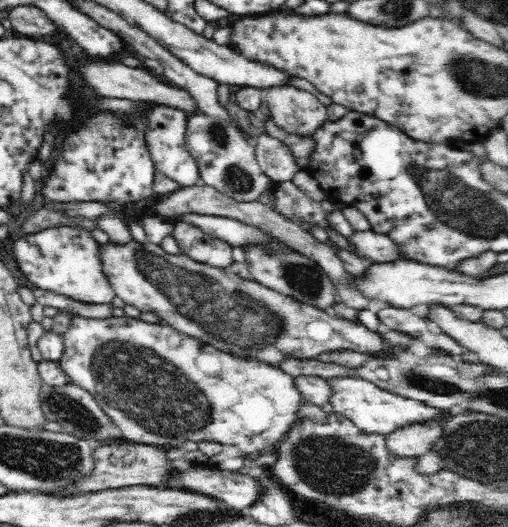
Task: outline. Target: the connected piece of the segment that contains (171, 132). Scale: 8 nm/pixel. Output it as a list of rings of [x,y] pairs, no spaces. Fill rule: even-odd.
[[[153,101],[141,102],[141,126],[143,126],[143,140],[156,172],[163,174],[182,187],[199,184],[198,168],[195,159],[186,147],[186,132],[188,118],[185,111],[167,105],[160,105]]]

